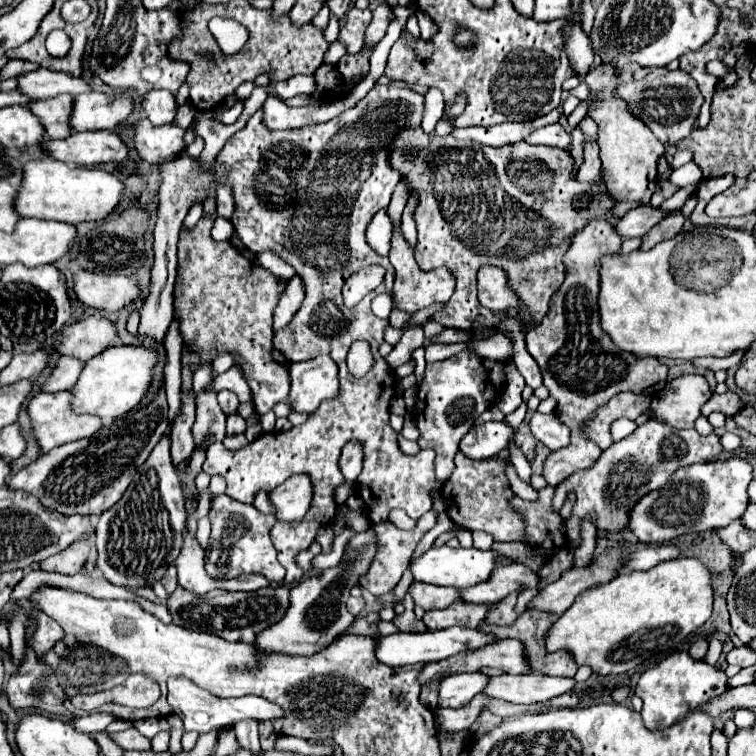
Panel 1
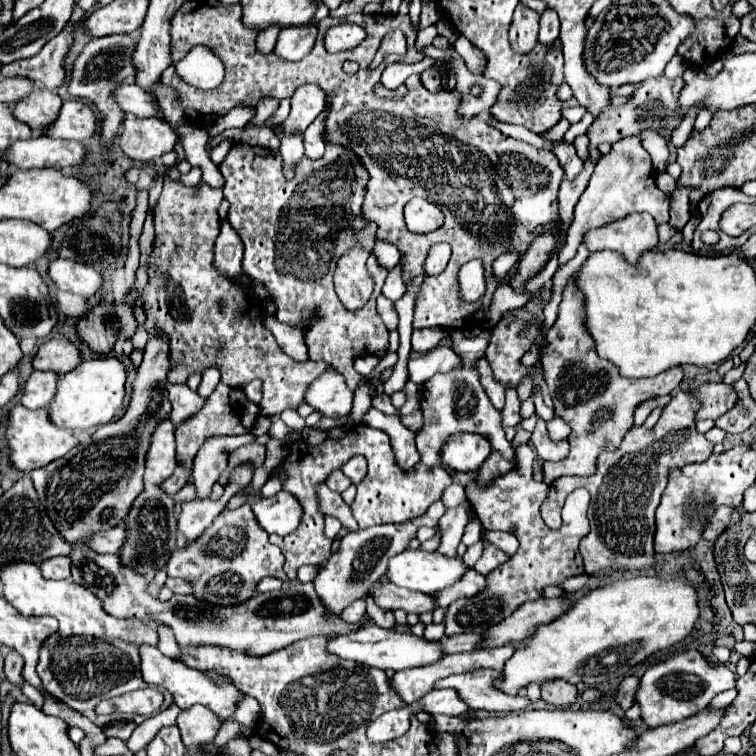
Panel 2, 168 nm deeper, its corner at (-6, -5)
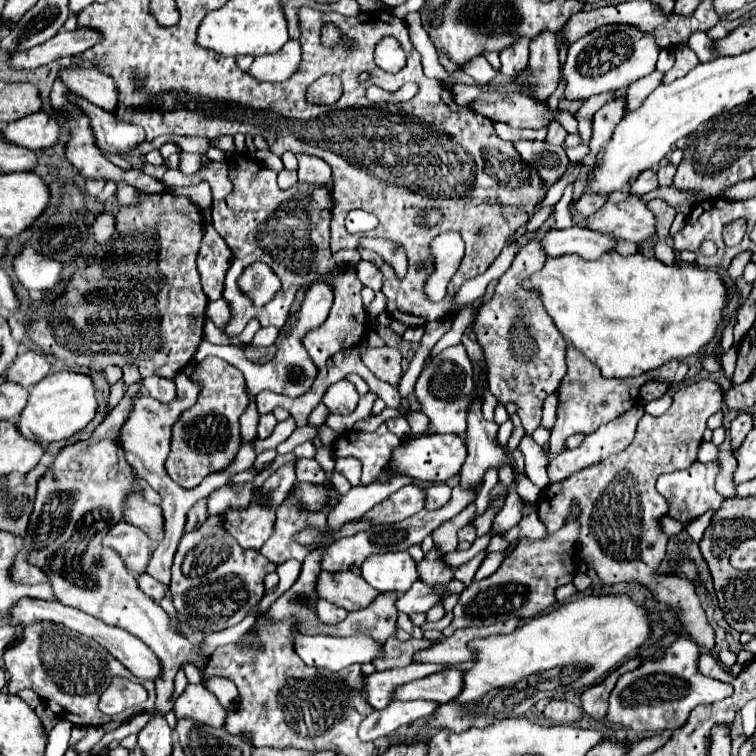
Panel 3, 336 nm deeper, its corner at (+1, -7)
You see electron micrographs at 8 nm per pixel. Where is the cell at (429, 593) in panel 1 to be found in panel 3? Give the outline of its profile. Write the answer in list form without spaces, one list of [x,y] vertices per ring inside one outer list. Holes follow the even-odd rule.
[[[344,571],[336,575],[320,573],[318,595],[348,611],[358,611],[368,607],[380,593],[372,589],[372,585],[368,585],[360,575],[352,571]]]

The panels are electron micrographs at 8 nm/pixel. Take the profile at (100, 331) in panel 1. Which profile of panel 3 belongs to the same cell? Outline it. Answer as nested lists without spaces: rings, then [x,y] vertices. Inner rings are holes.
[[[26,351],[18,355],[8,369],[8,381],[22,383],[26,387],[32,387],[40,383],[48,373],[52,371],[52,363],[46,353],[42,351]]]

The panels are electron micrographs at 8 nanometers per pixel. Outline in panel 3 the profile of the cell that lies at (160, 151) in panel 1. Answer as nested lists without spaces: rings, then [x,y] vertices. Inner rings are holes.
[[[70,95],[70,101],[80,105],[84,109],[84,113],[90,117],[92,131],[96,133],[96,143],[102,151],[108,151],[108,153],[114,151],[114,153],[126,155],[126,153],[132,153],[140,143],[146,141],[144,129],[118,119],[116,113],[108,113],[108,111],[84,101],[78,95],[76,95],[76,99],[74,99],[74,95]]]

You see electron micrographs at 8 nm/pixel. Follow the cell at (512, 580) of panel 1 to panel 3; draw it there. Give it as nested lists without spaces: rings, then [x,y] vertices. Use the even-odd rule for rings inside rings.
[[[458,579],[448,581],[446,585],[428,585],[424,581],[416,581],[416,585],[412,585],[412,589],[404,595],[398,597],[396,607],[398,611],[404,613],[426,613],[428,609],[432,609],[440,599],[448,597],[448,595],[460,595],[464,591],[464,583]]]

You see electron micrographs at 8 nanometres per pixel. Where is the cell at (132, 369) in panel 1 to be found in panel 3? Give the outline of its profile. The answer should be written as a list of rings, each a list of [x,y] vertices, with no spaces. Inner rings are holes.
[[[56,371],[32,387],[28,405],[24,407],[24,413],[20,413],[18,429],[28,439],[52,443],[68,439],[74,433],[80,433],[96,417],[96,411],[98,411],[98,397],[94,381],[84,373]]]

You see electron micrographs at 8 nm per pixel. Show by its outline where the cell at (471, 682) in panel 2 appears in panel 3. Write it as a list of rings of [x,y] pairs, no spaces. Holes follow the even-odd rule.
[[[444,669],[432,677],[424,677],[420,681],[410,681],[402,689],[396,691],[396,699],[430,699],[438,705],[452,703],[464,689],[464,671]]]

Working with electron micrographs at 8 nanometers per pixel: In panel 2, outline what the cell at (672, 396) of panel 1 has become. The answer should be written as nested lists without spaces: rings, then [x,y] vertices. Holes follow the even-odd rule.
[[[703,383],[693,389],[701,399],[701,409],[697,419],[719,419],[727,411],[731,411],[737,403],[737,391],[727,383]]]

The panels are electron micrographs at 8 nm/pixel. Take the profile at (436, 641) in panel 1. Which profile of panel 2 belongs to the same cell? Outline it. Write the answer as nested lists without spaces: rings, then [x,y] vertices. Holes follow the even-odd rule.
[[[375,623],[361,627],[359,631],[351,633],[351,635],[343,635],[343,637],[333,637],[327,643],[327,651],[331,655],[337,655],[341,659],[349,659],[367,667],[377,667],[377,669],[409,669],[409,667],[421,667],[421,665],[429,665],[433,661],[437,661],[439,657],[443,657],[441,647],[437,641],[425,641],[423,637],[415,637],[411,633],[399,633],[399,631],[389,631],[389,629],[381,629]]]

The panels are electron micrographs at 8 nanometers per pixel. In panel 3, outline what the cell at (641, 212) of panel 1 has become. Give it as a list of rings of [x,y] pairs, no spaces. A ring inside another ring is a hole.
[[[578,225],[562,231],[552,229],[542,241],[544,251],[550,257],[546,259],[542,271],[532,275],[530,281],[524,281],[524,287],[540,293],[548,315],[554,319],[564,339],[570,341],[588,361],[592,361],[608,379],[642,375],[672,359],[682,361],[692,355],[700,355],[716,339],[716,331],[722,325],[724,311],[728,307],[728,287],[722,277],[714,269],[678,263],[666,265],[656,257],[644,257],[642,253],[624,257],[612,251],[616,243],[618,239],[612,233],[582,229]]]

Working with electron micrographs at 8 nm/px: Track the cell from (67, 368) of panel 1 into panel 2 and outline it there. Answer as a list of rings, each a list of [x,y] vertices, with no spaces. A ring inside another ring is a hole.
[[[33,371],[21,389],[19,403],[27,409],[47,407],[47,403],[55,395],[57,379],[59,379],[59,375],[55,375],[51,371]]]

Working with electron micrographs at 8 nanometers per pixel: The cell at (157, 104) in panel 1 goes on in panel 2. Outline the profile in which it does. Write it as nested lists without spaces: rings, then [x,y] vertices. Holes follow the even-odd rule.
[[[121,85],[115,89],[113,99],[117,101],[119,109],[125,113],[133,113],[137,117],[155,117],[153,99],[135,85]]]

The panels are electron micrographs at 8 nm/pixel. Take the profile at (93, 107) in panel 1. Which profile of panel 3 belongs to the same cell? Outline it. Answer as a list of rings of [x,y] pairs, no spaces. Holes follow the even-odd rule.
[[[38,111],[2,129],[2,137],[32,151],[50,149],[60,137],[60,115],[56,111]]]

